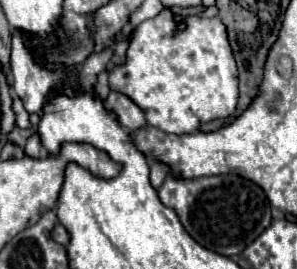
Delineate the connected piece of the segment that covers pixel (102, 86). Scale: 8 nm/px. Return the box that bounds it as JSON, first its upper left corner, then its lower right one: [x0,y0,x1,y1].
[94,71,110,99]

